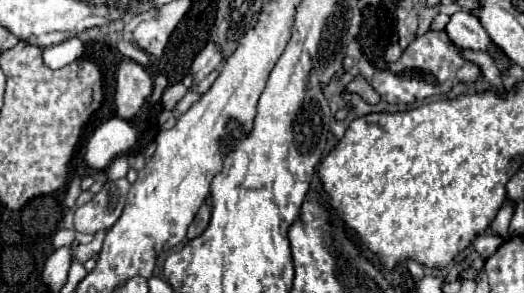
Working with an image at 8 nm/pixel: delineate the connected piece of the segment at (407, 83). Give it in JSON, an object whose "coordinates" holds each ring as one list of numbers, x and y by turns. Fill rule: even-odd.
{"coordinates":[[429,27,423,35,417,35,407,45,407,49,401,53,397,61,389,63,389,69,375,71,371,85,381,95,381,101,391,105,397,103,409,105,431,95,447,95,453,85,477,81,479,77,481,77,479,65,463,59,461,49,455,47,455,43,449,39,445,31,433,31]]}

